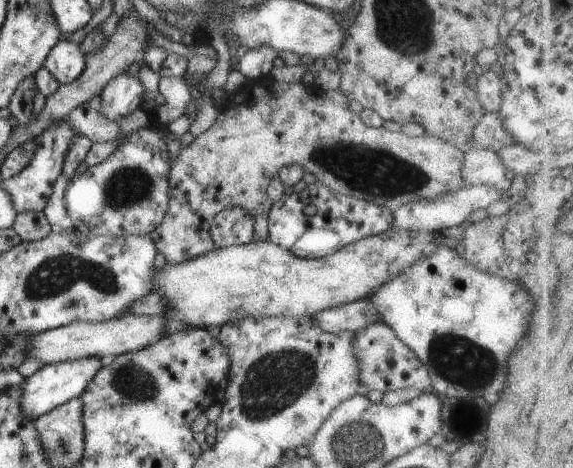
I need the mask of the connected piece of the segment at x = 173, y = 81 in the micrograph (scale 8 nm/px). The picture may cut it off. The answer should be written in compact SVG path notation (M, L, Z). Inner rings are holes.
M159 76L157 89L164 97L165 104L162 108L162 115L156 116L156 120L162 125L176 126L184 117L188 102L193 99L188 92L188 86L182 77Z

